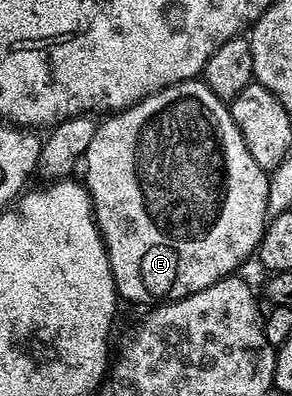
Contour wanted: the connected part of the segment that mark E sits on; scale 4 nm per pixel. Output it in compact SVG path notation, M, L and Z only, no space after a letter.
M196 78L186 80L180 84L174 84L168 88L162 88L160 92L155 92L151 96L147 96L141 102L137 102L131 108L125 108L122 112L117 112L106 117L107 120L96 127L93 134L93 142L89 142L89 150L85 154L85 164L87 160L87 180L85 179L85 187L91 196L91 205L95 210L95 221L99 226L99 233L103 235L103 241L107 246L109 254L109 264L113 270L113 278L115 279L115 289L119 291L120 297L124 301L132 300L135 304L147 304L146 306L154 305L156 302L166 302L168 300L180 300L189 294L197 294L201 290L205 290L209 286L213 286L218 280L224 280L225 277L232 275L236 271L238 264L243 264L247 259L256 255L259 243L264 232L269 227L269 213L267 203L269 202L269 176L261 166L257 166L257 162L253 162L253 154L249 154L249 150L245 146L245 138L241 138L241 130L237 130L237 122L233 122L231 117L231 109L221 98L217 98L217 94L213 94L213 90L209 90L209 86L204 84L202 79Z

